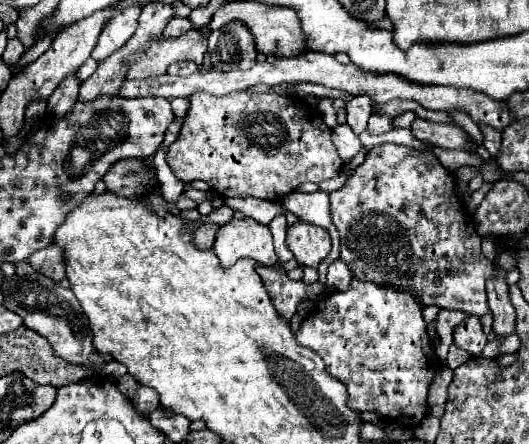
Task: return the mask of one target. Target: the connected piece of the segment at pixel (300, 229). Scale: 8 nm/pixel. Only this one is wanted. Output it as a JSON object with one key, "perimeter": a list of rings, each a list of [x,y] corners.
{"perimeter":[[[300,220],[294,226],[288,226],[286,246],[300,266],[318,268],[320,262],[330,254],[332,240],[326,228]]]}

